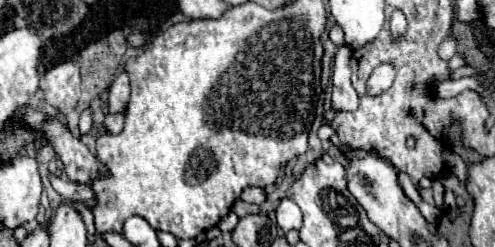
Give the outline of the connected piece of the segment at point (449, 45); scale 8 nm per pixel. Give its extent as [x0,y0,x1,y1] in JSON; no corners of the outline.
[438,39,456,61]

